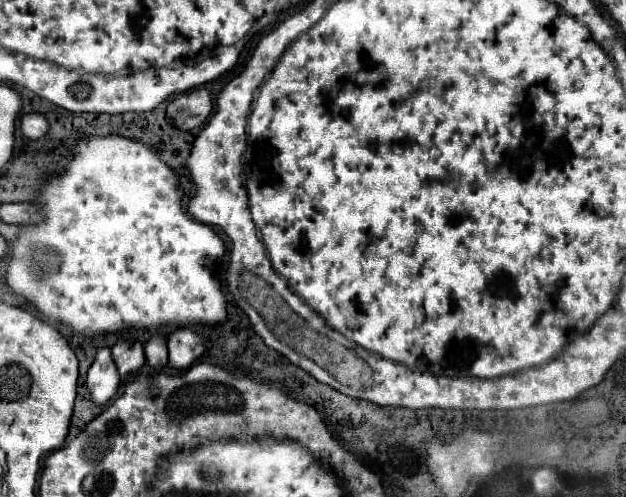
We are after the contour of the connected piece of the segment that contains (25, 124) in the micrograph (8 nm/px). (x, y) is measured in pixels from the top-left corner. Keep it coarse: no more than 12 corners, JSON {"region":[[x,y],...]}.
{"region":[[40,113],[20,119],[20,129],[30,139],[48,131],[48,121]]}

